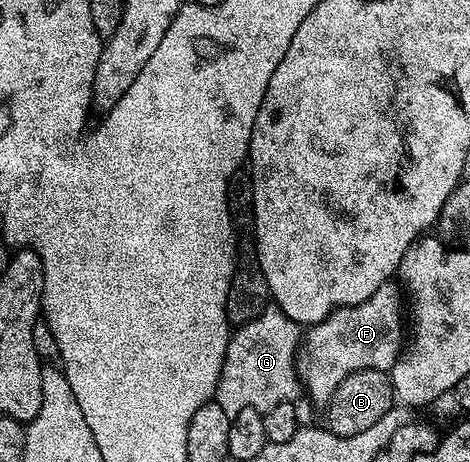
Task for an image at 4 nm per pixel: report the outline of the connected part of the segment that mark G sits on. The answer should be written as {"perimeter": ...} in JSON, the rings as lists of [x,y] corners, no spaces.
{"perimeter":[[[275,304],[248,322],[239,323],[231,331],[214,395],[222,412],[231,419],[242,408],[263,412],[283,402],[296,402],[302,394],[302,383],[296,373],[301,345],[302,328]]]}

